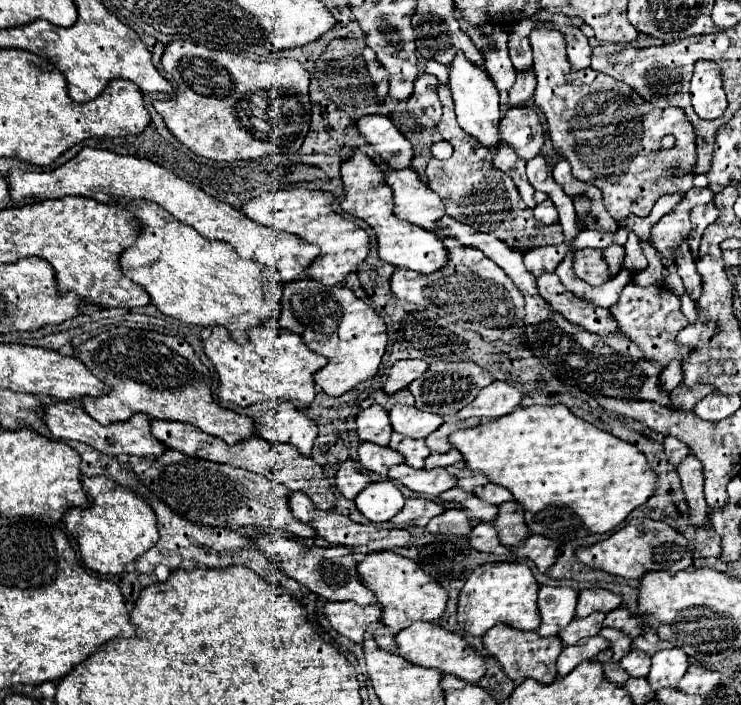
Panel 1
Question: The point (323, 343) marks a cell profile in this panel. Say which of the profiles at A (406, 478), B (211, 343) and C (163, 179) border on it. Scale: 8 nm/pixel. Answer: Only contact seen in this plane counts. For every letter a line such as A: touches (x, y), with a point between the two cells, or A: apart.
A: apart
B: touches (309, 349)
C: touches (294, 279)

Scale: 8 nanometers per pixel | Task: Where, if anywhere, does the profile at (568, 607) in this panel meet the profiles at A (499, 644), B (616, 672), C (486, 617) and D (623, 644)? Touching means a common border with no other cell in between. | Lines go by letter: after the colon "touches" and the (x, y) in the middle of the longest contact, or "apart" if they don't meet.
A: touches (545, 636)
B: apart
C: touches (537, 608)
D: apart

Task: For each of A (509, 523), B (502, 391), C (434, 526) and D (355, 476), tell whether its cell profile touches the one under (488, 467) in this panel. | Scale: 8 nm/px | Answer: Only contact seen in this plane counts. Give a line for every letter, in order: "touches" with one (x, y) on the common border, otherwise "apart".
A: touches (523, 515)
B: touches (499, 417)
C: apart
D: apart

